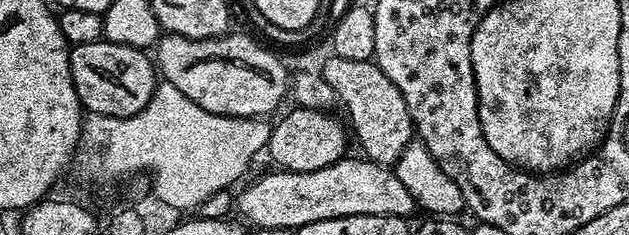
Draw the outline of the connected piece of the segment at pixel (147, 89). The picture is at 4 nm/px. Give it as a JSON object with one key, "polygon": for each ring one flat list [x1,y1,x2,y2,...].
{"polygon":[[103,38,91,44,71,47,69,56,71,79,81,107,87,113,118,116,119,119,137,115,157,88,158,72,147,51]]}

